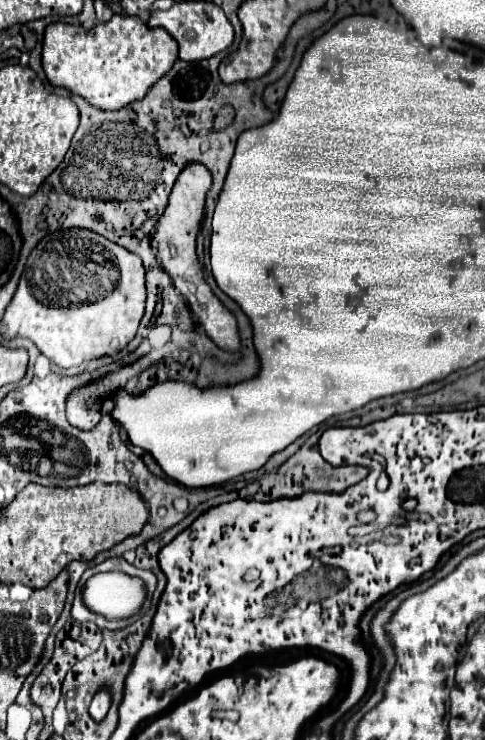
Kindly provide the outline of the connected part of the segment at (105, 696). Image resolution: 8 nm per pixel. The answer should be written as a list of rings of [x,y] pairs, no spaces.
[[[101,687],[101,689],[93,695],[92,701],[88,707],[92,719],[99,723],[99,721],[107,715],[109,705],[111,705],[111,689],[109,689],[109,687]]]

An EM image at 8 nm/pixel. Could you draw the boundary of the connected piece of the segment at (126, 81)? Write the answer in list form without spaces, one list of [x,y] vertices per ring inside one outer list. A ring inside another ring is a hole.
[[[113,15],[111,21],[99,23],[93,29],[67,23],[51,23],[45,29],[43,69],[49,83],[83,97],[87,103],[103,111],[117,111],[145,97],[155,81],[159,81],[173,67],[173,61],[177,61],[177,41],[173,41],[165,29],[149,29],[147,23],[143,23],[139,17]]]

